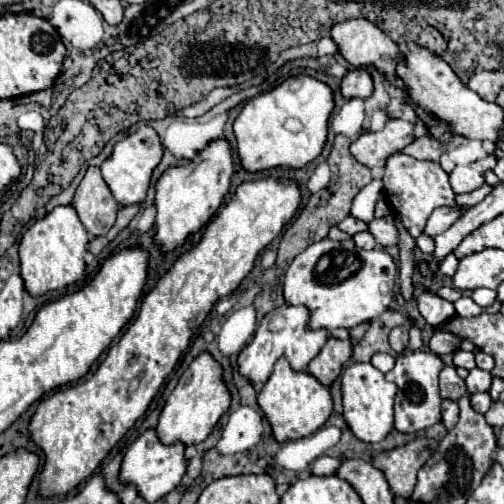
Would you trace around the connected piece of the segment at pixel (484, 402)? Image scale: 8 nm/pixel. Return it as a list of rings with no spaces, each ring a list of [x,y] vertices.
[[[475,393],[471,395],[471,407],[477,411],[477,413],[487,413],[487,409],[491,407],[491,397],[487,393]]]

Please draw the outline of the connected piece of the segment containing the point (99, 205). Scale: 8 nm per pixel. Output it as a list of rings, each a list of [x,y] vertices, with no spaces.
[[[99,167],[87,169],[83,181],[75,191],[73,207],[77,209],[81,223],[91,235],[105,235],[113,227],[119,203],[101,177]]]

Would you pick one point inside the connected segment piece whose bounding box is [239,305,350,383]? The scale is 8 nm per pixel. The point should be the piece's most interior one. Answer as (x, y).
(284, 331)

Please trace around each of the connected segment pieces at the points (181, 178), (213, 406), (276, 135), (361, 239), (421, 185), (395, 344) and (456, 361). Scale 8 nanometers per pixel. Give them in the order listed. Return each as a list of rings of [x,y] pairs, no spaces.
[[[227,139],[211,141],[203,151],[199,151],[189,163],[169,167],[157,181],[157,217],[155,217],[155,241],[161,245],[163,251],[171,251],[181,247],[183,241],[197,233],[209,219],[215,215],[223,197],[231,187],[233,175],[233,153]]]
[[[205,351],[199,357],[195,357],[179,377],[177,387],[173,389],[161,411],[157,423],[157,435],[167,445],[177,441],[185,445],[197,445],[213,431],[219,417],[229,409],[229,403],[231,403],[231,393],[223,383],[223,367],[215,361],[211,353]]]
[[[297,75],[283,81],[269,93],[261,93],[245,103],[233,123],[237,137],[237,151],[247,171],[261,171],[271,167],[303,167],[311,163],[327,141],[329,115],[335,107],[329,85],[311,75]]]
[[[369,231],[359,233],[359,235],[353,235],[353,241],[355,241],[357,247],[363,247],[363,249],[375,249],[375,247],[377,247],[375,237],[373,237]]]
[[[395,153],[387,159],[385,165],[385,175],[383,175],[383,185],[385,185],[385,195],[393,211],[401,217],[405,229],[409,231],[411,237],[419,237],[423,233],[423,227],[437,207],[457,207],[455,203],[455,193],[451,191],[447,173],[441,169],[439,163],[433,161],[419,161],[415,157],[409,157],[405,153]]]
[[[395,327],[395,329],[389,333],[389,345],[391,345],[391,349],[393,349],[395,353],[405,351],[407,343],[409,343],[409,331],[407,331],[407,327]]]
[[[459,349],[459,351],[455,351],[455,355],[453,355],[453,365],[455,365],[455,367],[465,367],[467,371],[469,371],[469,369],[475,369],[475,355]]]

